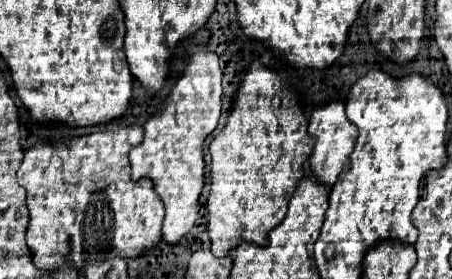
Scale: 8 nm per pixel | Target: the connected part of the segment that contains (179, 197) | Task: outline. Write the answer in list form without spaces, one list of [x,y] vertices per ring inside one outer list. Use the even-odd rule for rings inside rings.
[[[197,47],[161,111],[145,123],[143,143],[129,153],[131,179],[151,179],[165,205],[163,241],[169,245],[181,243],[199,217],[199,195],[205,185],[203,141],[219,123],[221,75],[219,57],[207,47]]]

